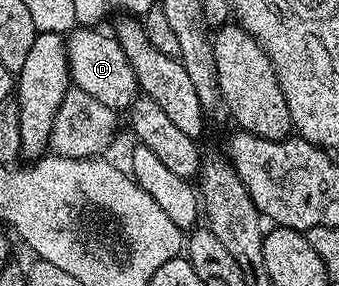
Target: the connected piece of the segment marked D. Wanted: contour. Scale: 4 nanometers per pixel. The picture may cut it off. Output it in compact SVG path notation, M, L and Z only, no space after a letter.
M75 27L66 40L67 62L73 87L84 90L92 98L104 102L104 106L115 110L129 109L138 99L140 89L138 79L128 62L128 54L118 44L113 35L105 36L97 27Z

